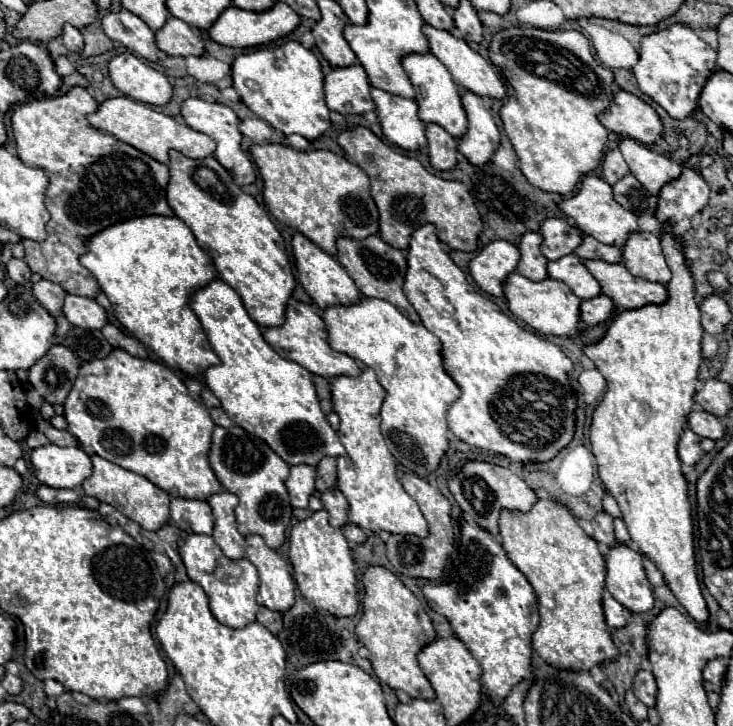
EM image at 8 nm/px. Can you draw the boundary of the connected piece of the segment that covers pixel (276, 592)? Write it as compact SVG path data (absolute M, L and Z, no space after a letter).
M260 536L246 538L246 558L260 574L260 590L256 596L258 604L274 612L290 610L294 606L296 586L288 572L286 560L268 548Z

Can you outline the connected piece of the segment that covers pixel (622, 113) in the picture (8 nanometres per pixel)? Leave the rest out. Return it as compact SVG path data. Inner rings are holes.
M618 92L612 100L612 106L600 114L600 122L608 130L638 140L646 146L656 144L664 130L656 110L630 92Z

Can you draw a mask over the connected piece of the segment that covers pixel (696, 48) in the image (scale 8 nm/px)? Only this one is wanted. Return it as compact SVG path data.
M672 24L642 38L640 62L634 66L638 88L658 102L672 118L684 120L698 108L698 96L706 80L716 72L716 50L712 50L688 24Z

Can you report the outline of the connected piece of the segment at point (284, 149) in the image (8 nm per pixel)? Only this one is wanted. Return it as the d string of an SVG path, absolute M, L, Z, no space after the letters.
M254 144L250 152L264 180L264 202L270 214L278 222L304 234L326 254L336 256L336 238L340 236L364 240L372 234L378 234L378 208L370 196L370 180L360 166L348 162L344 156L338 156L330 150L298 152L282 144Z

